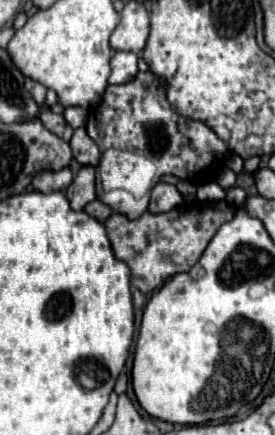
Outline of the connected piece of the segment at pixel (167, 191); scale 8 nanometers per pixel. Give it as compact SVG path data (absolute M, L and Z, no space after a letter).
M158 182L152 188L152 198L150 198L150 212L170 212L172 208L180 206L184 202L184 196L178 192L178 188L174 184L166 184L166 182Z

